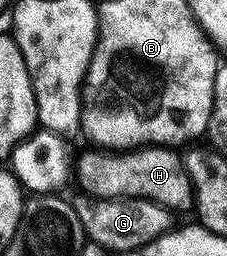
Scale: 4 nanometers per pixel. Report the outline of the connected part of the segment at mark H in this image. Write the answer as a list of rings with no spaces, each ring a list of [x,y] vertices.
[[[146,146],[138,150],[109,152],[103,148],[88,148],[74,162],[74,182],[83,193],[97,198],[145,198],[167,210],[191,211],[194,206],[192,181],[184,167],[184,159],[175,149],[166,146]]]

